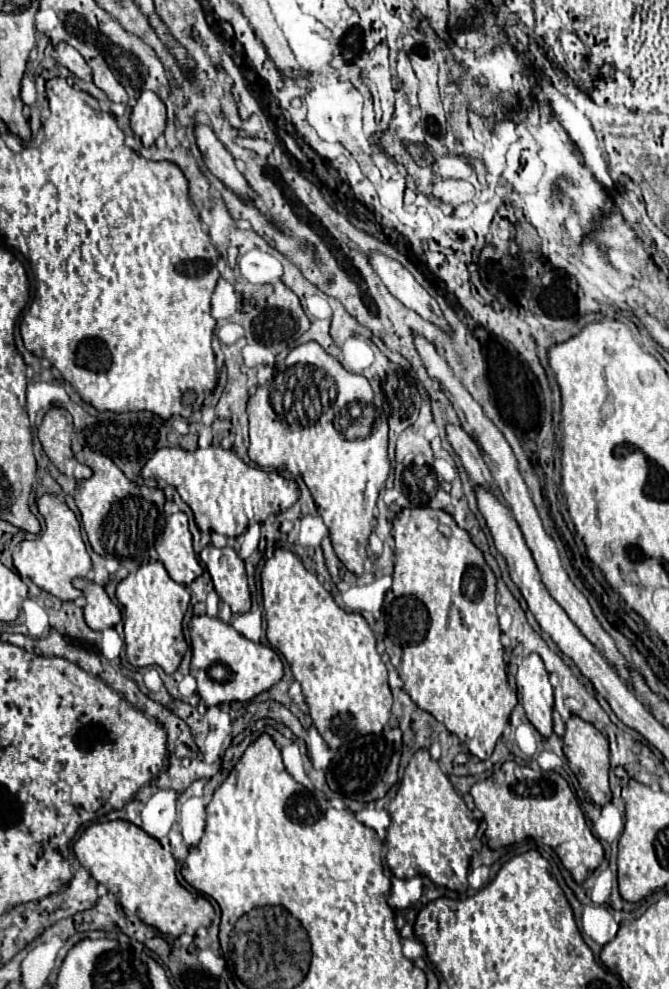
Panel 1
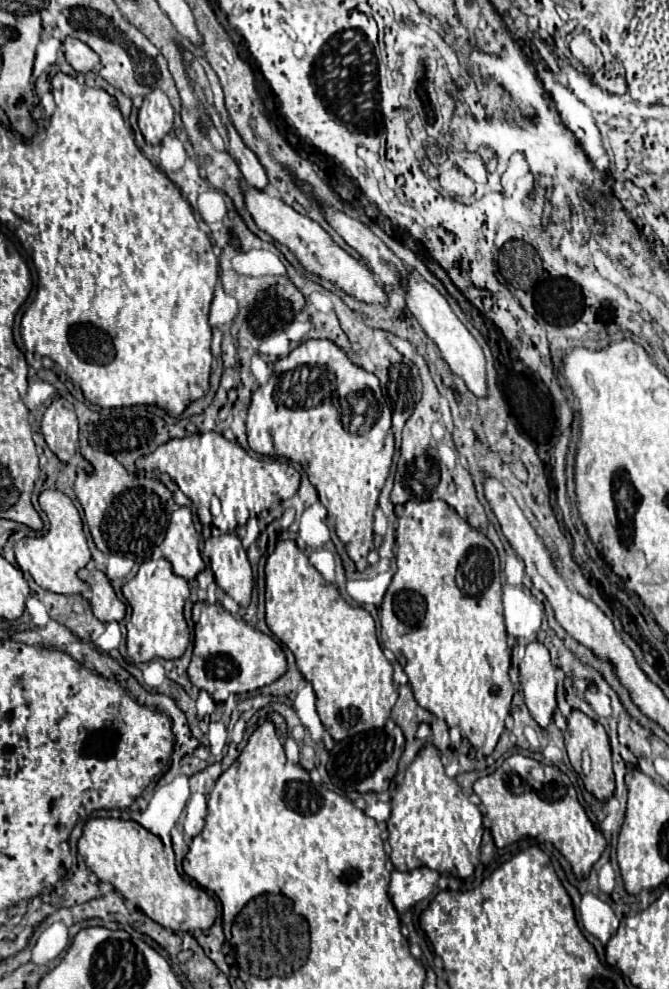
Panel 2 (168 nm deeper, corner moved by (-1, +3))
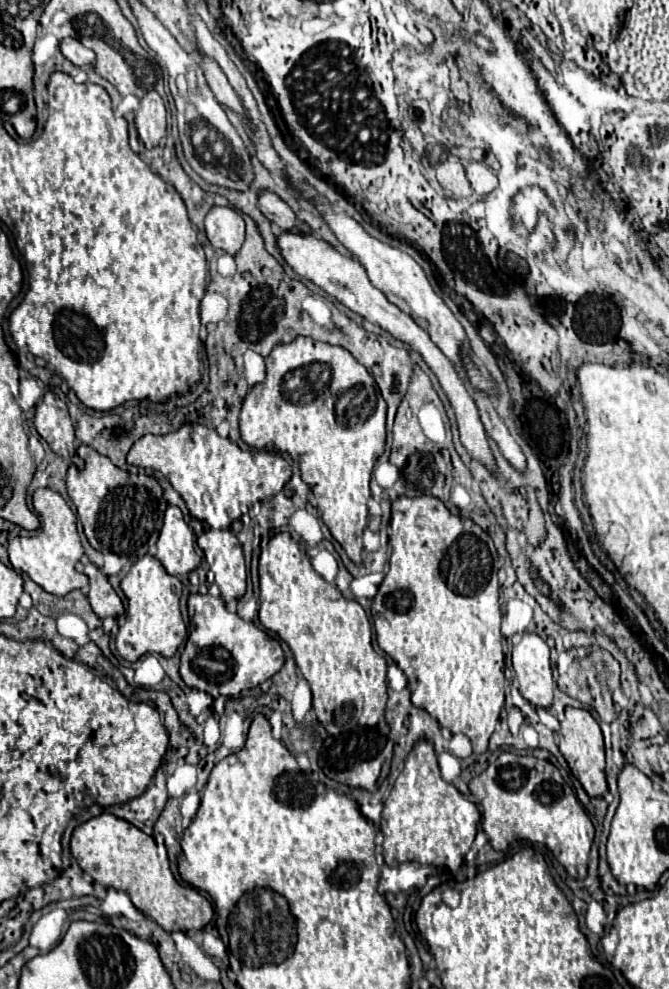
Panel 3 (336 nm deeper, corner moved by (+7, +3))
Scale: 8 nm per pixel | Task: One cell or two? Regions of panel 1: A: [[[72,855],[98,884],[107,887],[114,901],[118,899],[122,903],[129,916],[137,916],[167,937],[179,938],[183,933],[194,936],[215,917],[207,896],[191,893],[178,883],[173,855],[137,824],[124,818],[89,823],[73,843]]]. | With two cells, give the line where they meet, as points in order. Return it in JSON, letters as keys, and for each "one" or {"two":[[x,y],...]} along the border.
{"A":"one"}

